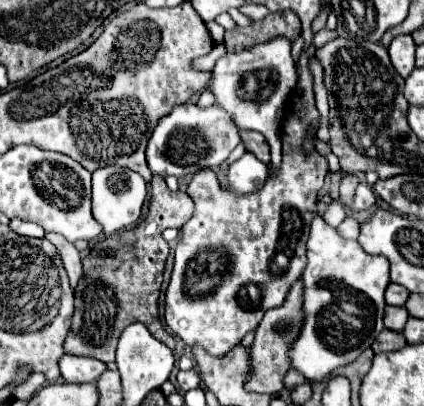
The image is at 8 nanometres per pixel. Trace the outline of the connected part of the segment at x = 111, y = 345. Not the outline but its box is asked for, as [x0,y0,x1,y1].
[64,175,194,363]

